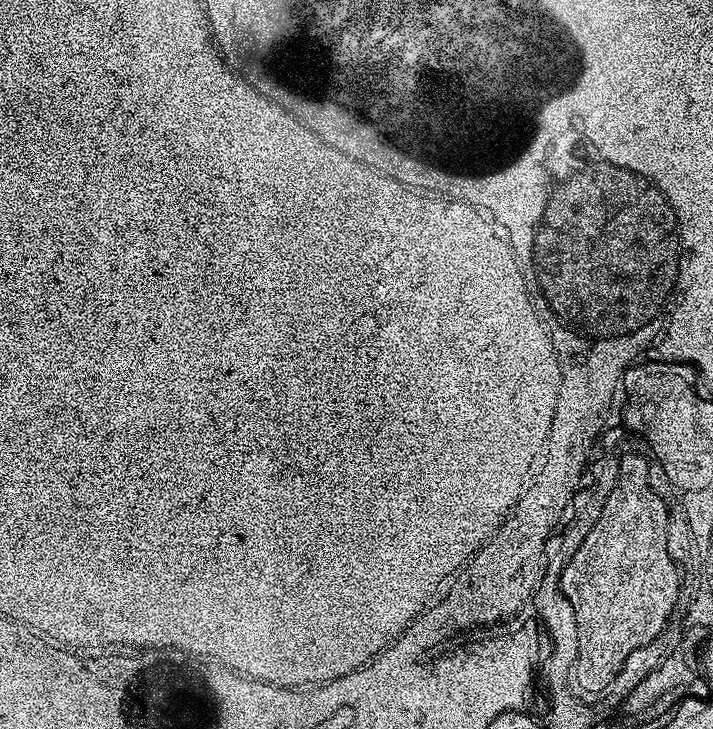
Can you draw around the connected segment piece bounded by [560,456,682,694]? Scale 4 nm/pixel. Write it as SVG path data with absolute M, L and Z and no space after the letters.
M624 456L620 460L620 481L604 500L604 509L596 525L584 536L580 549L568 560L560 576L560 588L572 607L575 627L580 641L580 681L590 694L606 690L617 682L624 671L626 658L634 650L645 648L662 629L669 626L674 616L677 598L682 595L680 573L668 549L669 505L650 486L649 461L636 456Z

